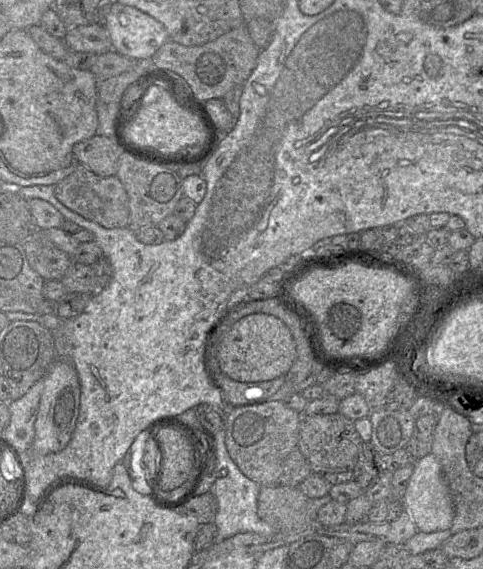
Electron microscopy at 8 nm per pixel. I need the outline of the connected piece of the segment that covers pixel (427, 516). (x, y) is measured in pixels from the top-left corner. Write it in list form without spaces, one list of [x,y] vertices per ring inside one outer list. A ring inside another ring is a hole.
[[[430,453],[414,462],[414,471],[402,502],[405,512],[409,514],[418,531],[431,533],[449,530],[452,527],[454,504],[441,465],[434,454]]]

